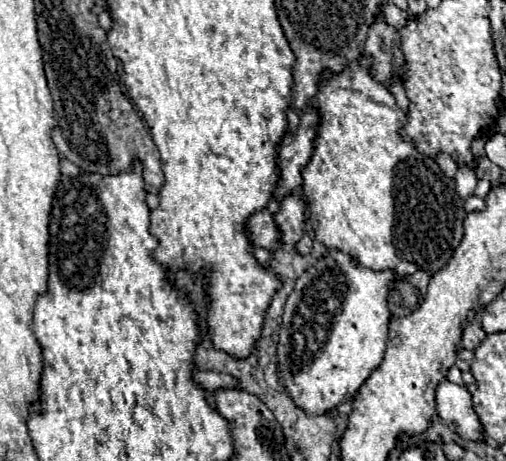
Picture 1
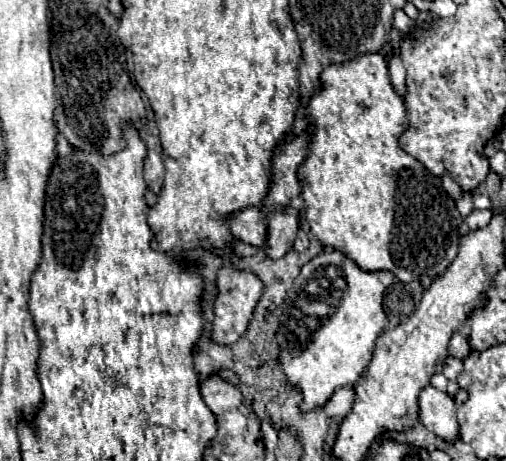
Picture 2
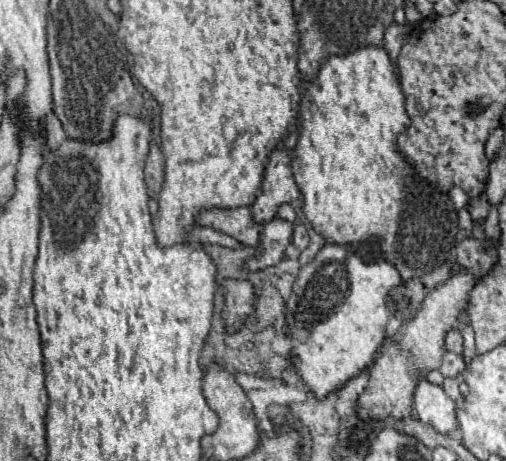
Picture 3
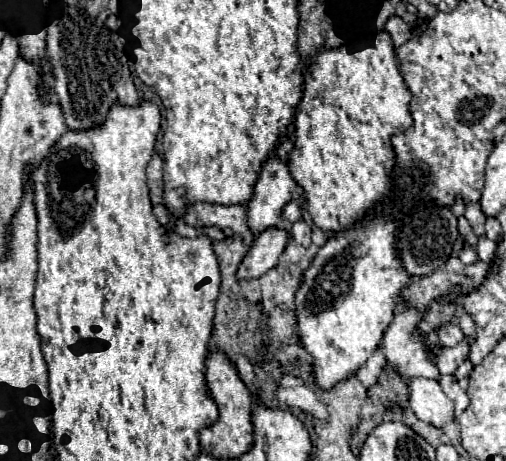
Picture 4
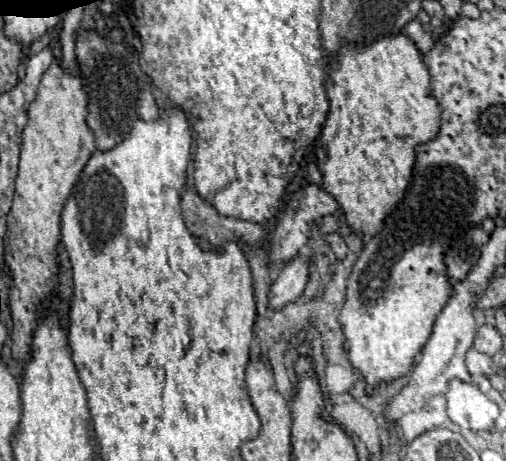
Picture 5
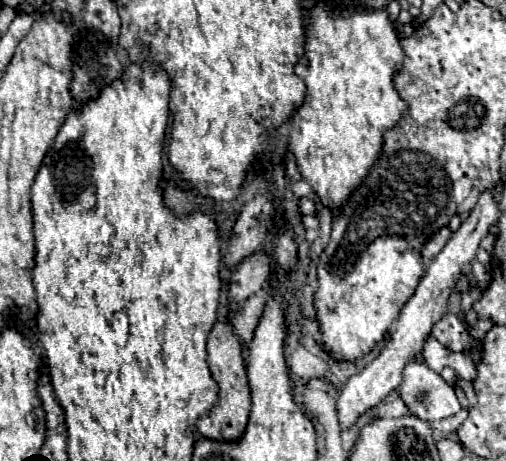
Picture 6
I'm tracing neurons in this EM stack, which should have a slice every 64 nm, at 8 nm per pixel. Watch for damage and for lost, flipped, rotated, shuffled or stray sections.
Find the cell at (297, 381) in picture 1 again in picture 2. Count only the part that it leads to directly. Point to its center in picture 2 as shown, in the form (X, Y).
(328, 329)

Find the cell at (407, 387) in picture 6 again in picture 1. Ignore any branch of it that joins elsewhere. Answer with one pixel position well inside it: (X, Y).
(455, 405)

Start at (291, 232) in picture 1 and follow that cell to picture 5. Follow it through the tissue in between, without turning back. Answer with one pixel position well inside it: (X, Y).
(290, 283)

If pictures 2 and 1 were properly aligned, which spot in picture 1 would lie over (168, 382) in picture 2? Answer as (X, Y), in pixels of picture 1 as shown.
(181, 389)

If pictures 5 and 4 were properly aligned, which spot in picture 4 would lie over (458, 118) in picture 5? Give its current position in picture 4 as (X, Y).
(432, 109)

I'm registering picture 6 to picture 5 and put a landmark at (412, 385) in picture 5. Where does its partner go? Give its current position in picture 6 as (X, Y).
(372, 373)

